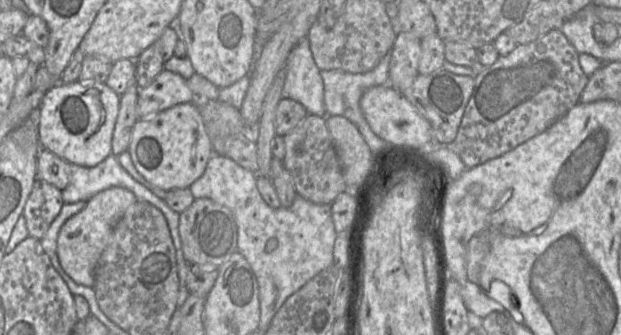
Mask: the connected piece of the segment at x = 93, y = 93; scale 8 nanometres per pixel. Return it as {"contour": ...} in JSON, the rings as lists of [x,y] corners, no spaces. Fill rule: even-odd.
{"contour":[[[76,81],[56,84],[39,106],[41,150],[56,154],[70,164],[95,167],[112,154],[113,131],[120,110],[120,95],[106,83]]]}

